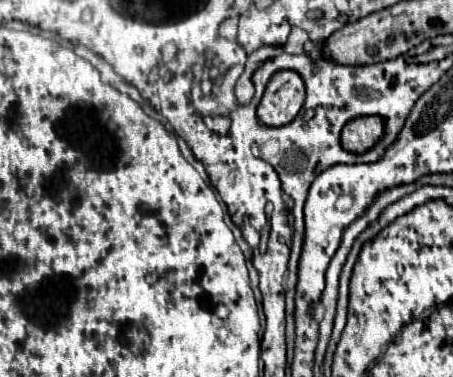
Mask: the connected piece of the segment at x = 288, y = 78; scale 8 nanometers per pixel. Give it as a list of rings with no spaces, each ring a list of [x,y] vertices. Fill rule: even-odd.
[[[277,71],[265,87],[257,107],[259,119],[269,127],[291,123],[305,101],[305,83],[297,71]]]

